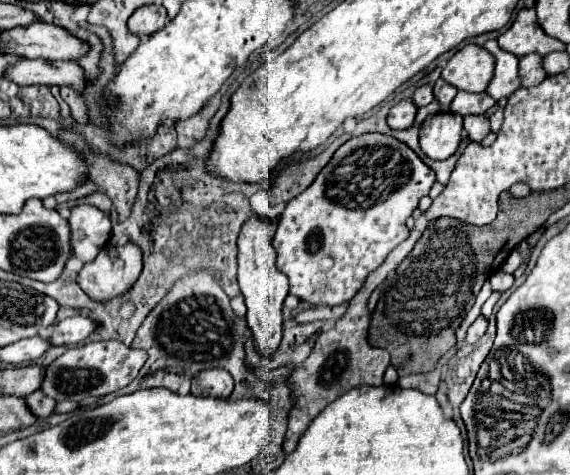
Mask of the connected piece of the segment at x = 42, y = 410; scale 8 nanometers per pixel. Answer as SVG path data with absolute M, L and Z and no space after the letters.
M40 390L32 392L30 396L26 396L26 402L28 402L32 414L38 416L38 418L48 418L48 416L54 412L54 406L56 406L56 402L54 402L52 398L48 398L48 396L46 396L44 392L40 392Z

